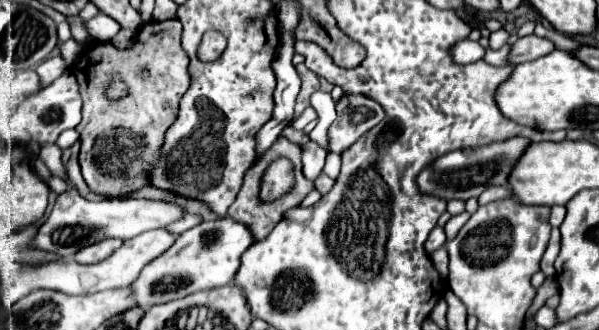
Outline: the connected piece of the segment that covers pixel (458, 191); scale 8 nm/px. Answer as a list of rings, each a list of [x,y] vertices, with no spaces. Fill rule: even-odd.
[[[514,136],[502,142],[492,142],[486,144],[484,148],[472,148],[472,150],[458,150],[458,152],[450,152],[442,158],[438,158],[434,164],[430,164],[430,168],[426,168],[420,176],[418,176],[418,186],[422,188],[422,192],[430,192],[438,198],[460,198],[460,200],[468,200],[472,196],[480,196],[482,190],[490,188],[490,186],[508,186],[508,176],[514,168],[514,164],[522,158],[522,154],[528,150],[532,142],[528,138],[522,136]]]

